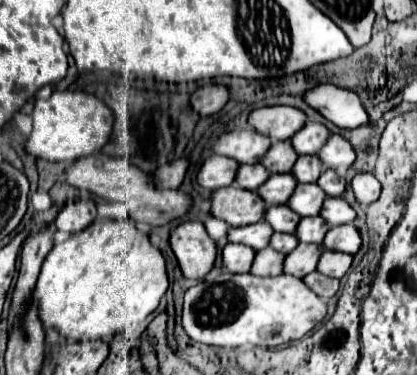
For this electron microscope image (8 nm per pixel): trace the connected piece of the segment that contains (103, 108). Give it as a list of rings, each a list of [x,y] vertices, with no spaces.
[[[55,91],[49,99],[37,99],[33,107],[33,131],[27,151],[49,161],[77,161],[99,151],[111,137],[115,113],[101,99],[85,91]]]

